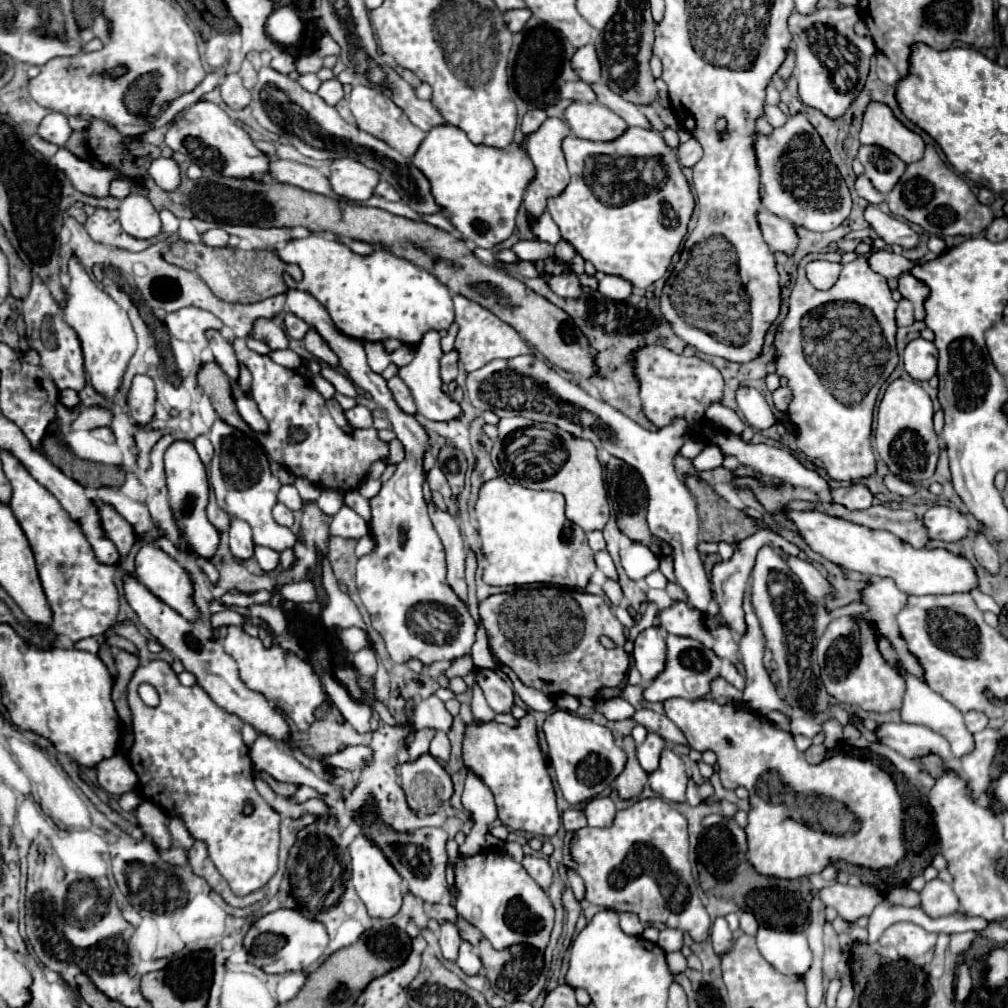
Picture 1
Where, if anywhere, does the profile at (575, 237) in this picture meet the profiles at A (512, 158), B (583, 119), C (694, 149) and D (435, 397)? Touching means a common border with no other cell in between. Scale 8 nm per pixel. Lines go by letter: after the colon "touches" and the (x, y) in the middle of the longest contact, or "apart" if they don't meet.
A: apart
B: touches (600, 140)
C: touches (678, 159)
D: apart

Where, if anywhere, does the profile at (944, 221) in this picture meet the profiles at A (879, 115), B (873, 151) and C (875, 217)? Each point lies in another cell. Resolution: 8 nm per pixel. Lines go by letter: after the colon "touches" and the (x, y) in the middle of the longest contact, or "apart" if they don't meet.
A: touches (920, 158)
B: touches (898, 180)
C: touches (899, 218)

